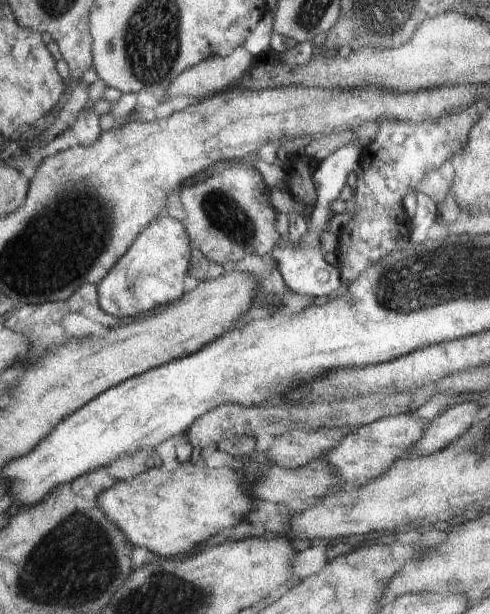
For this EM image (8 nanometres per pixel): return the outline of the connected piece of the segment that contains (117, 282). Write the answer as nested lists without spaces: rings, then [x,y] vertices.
[[[164,212],[159,213],[158,218],[150,222],[133,246],[126,250],[125,257],[102,278],[100,284],[96,284],[98,306],[108,314],[123,317],[143,316],[152,308],[178,302],[191,279],[188,272],[190,246],[190,238],[182,223]]]

